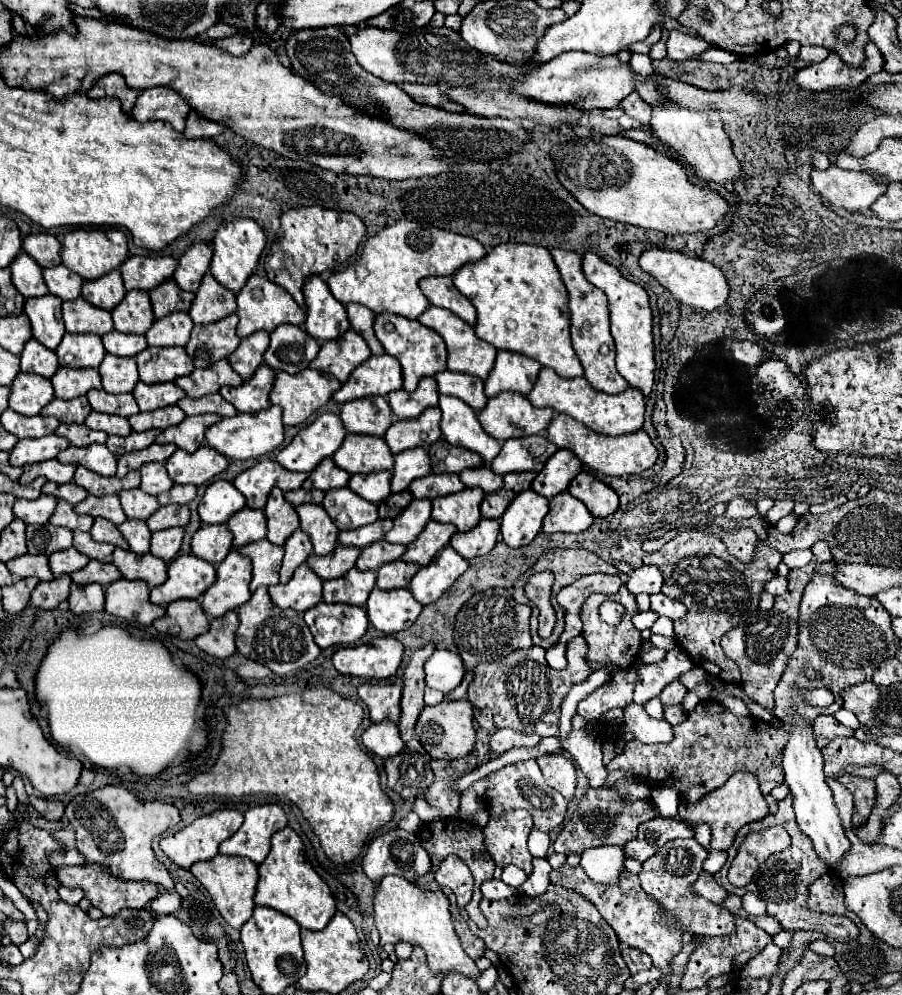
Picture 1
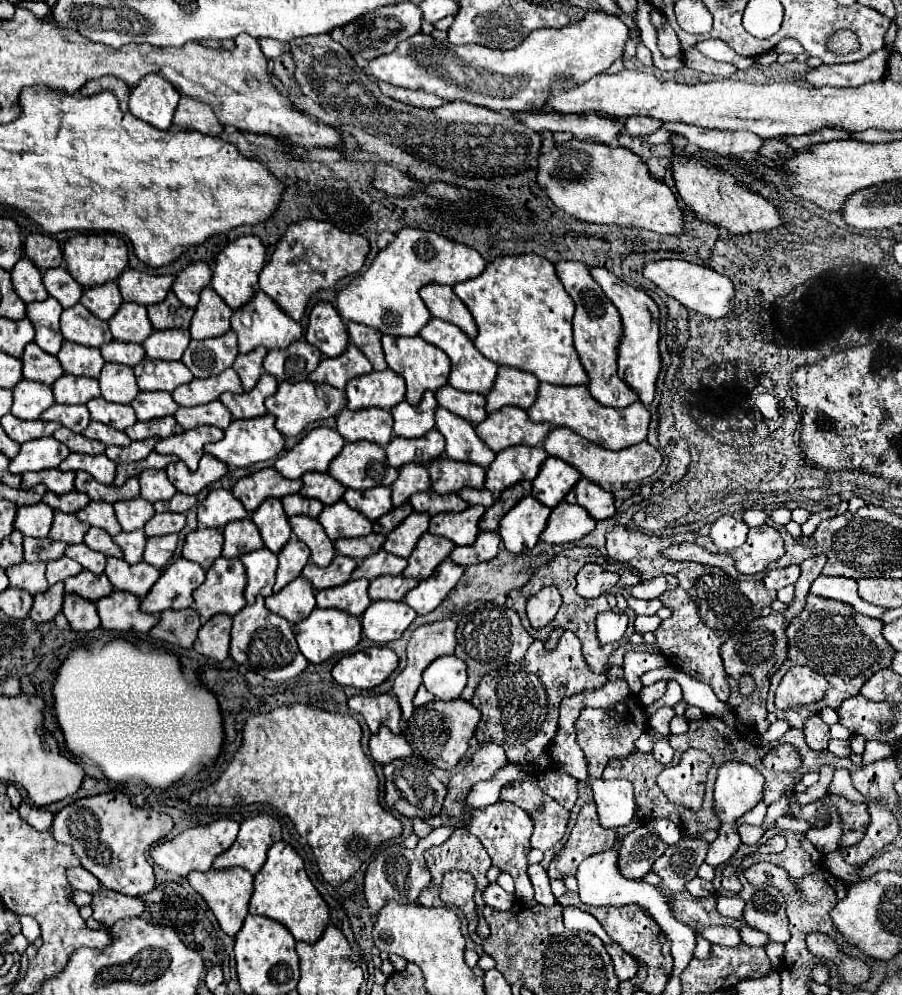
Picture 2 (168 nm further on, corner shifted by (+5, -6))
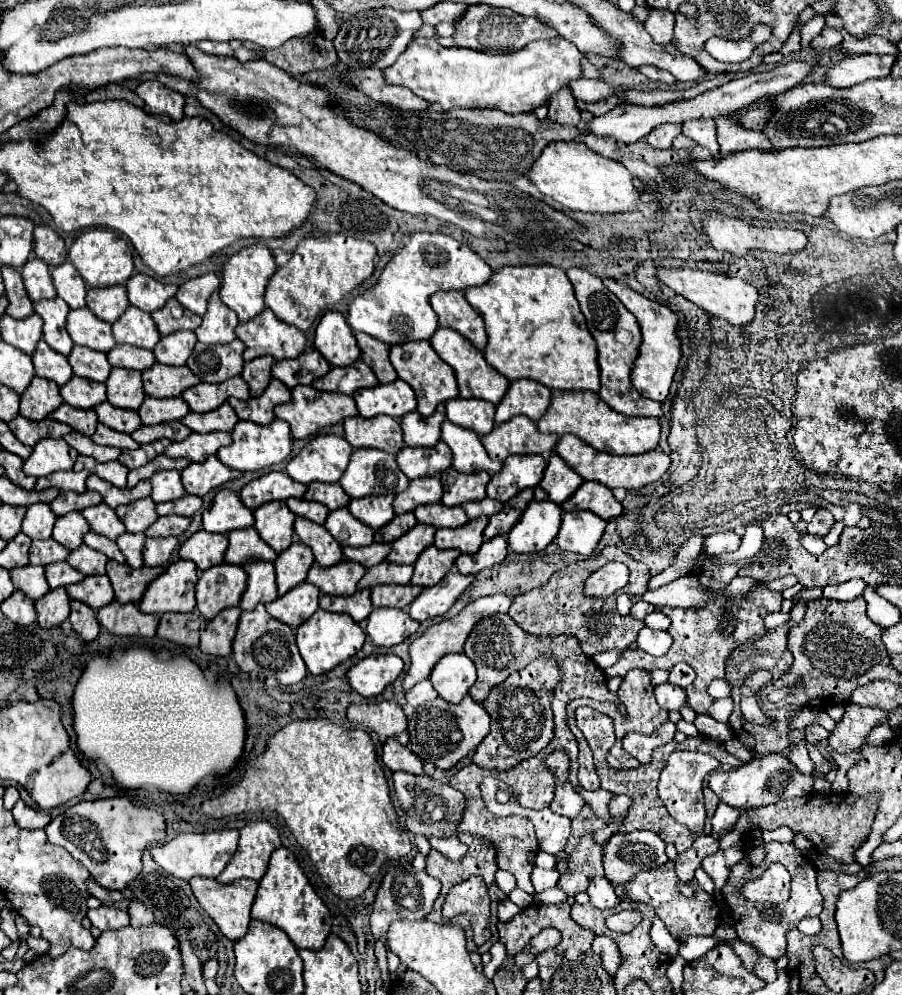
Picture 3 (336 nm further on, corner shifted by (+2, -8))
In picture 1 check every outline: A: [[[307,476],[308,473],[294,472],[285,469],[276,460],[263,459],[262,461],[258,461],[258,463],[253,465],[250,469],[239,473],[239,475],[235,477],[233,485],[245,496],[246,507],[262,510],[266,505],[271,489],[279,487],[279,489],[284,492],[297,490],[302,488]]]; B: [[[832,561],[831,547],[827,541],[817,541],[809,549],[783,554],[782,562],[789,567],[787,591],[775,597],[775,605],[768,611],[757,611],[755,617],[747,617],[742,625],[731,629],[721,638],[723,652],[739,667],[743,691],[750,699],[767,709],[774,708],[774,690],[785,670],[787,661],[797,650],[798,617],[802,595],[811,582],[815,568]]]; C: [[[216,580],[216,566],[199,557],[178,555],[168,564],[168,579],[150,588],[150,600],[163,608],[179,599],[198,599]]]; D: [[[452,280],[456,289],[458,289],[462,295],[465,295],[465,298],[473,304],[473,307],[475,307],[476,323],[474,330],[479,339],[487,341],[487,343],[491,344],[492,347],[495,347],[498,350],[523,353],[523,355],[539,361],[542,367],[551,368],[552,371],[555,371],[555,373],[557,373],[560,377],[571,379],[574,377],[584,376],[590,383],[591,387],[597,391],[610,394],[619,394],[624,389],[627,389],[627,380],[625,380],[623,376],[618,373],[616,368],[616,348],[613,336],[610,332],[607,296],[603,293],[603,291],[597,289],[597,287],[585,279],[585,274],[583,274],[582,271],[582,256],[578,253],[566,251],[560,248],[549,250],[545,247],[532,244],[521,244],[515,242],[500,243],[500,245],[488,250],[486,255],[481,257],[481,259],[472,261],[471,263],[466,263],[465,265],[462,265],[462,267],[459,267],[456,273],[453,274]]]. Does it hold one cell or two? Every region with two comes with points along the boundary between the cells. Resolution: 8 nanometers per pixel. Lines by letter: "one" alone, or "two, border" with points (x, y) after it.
A: one
B: two, border (810, 548), (812, 553), (810, 560), (803, 566), (790, 570)
C: one
D: two, border (550, 250), (550, 255), (566, 288), (568, 331), (572, 349), (582, 366), (584, 375)

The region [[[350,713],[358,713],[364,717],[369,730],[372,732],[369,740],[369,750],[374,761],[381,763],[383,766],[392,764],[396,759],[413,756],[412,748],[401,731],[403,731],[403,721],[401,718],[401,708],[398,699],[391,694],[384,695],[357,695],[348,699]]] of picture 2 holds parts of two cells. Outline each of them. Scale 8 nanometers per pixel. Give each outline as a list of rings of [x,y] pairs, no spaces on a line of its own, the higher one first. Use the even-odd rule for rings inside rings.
[[[391,694],[357,695],[348,699],[350,713],[358,713],[364,717],[372,734],[379,733],[380,726],[385,726],[396,735],[403,731],[401,708],[398,699]]]
[[[380,726],[379,733],[371,735],[369,750],[373,760],[383,766],[392,764],[396,759],[413,756],[412,748],[403,735],[396,735],[385,726]]]

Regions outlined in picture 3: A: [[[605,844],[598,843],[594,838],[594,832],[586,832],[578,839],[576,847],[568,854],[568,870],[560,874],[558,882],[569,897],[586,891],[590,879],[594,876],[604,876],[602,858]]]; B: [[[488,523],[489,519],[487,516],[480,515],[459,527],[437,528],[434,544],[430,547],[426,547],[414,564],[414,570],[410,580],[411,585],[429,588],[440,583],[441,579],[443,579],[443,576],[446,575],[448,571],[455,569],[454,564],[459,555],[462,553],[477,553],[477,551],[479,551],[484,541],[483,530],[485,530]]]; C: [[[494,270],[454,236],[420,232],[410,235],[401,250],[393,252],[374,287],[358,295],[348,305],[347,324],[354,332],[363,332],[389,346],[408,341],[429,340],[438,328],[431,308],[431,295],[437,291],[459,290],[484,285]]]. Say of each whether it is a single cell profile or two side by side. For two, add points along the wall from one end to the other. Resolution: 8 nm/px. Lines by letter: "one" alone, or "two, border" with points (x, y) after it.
A: one
B: two, border (433, 544), (438, 548), (456, 548), (461, 553)
C: one

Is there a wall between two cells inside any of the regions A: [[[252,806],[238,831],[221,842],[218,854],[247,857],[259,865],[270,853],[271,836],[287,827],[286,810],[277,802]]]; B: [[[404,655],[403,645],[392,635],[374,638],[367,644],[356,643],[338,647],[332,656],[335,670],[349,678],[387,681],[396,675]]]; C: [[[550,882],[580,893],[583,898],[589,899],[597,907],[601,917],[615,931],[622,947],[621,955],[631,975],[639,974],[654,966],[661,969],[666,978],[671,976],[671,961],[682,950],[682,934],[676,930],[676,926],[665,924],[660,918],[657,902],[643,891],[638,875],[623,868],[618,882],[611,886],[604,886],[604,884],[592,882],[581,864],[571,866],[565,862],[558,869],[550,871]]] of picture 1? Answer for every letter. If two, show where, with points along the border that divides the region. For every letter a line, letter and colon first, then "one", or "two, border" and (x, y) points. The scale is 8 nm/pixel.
A: one
B: one
C: two, border (622, 947), (628, 945), (643, 950), (650, 957), (652, 965)

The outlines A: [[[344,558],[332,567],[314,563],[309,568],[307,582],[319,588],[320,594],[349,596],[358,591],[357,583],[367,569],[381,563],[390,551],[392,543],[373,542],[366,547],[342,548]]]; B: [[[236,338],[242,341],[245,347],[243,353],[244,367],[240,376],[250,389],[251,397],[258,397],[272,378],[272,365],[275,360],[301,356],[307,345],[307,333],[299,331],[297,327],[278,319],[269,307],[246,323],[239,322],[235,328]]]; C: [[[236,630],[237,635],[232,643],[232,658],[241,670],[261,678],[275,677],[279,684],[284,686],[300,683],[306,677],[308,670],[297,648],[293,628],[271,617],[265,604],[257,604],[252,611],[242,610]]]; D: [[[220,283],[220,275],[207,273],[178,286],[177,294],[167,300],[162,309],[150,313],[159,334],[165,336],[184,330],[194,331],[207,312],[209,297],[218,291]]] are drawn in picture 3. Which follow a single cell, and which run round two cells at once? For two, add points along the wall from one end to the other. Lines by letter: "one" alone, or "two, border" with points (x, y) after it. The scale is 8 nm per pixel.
A: two, border (343, 558), (358, 562), (365, 570)
B: two, border (276, 359), (268, 354), (263, 354), (244, 362)
C: one
D: two, border (174, 295), (185, 307), (201, 316)

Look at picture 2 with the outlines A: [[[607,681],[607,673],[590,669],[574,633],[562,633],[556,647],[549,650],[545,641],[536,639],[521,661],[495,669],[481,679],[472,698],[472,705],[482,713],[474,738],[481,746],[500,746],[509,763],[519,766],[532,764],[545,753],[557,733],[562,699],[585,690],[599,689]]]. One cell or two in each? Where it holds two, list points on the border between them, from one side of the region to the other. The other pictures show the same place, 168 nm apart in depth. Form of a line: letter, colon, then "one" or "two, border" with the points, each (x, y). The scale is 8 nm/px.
A: one

